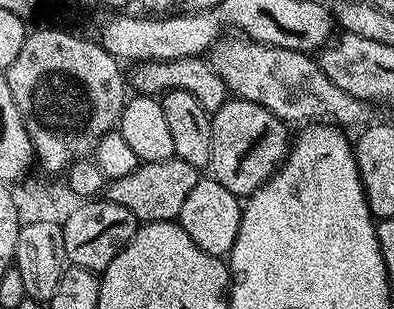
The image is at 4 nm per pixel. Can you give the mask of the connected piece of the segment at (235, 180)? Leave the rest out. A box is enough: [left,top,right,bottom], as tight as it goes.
[208,99,291,199]

